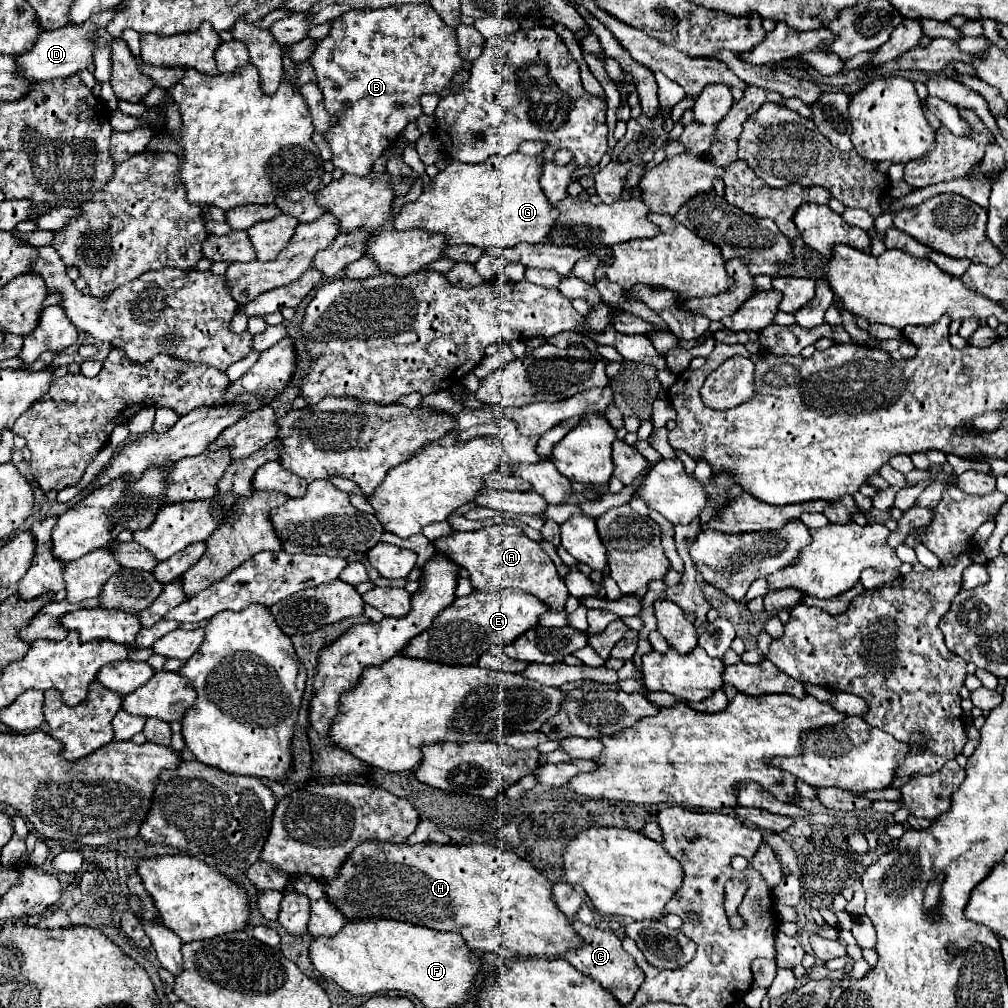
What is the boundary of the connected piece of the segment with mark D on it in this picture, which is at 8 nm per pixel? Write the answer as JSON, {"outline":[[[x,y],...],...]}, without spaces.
{"outline":[[[110,9],[108,13],[100,13],[100,17],[92,17],[92,21],[88,21],[88,25],[80,25],[80,29],[72,29],[72,25],[66,25],[56,31],[40,33],[32,49],[14,55],[18,65],[18,77],[30,81],[48,81],[56,77],[76,75],[80,69],[86,69],[92,63],[92,55],[94,55],[94,37],[88,39],[88,35],[92,33],[92,29],[96,29],[96,25],[106,27],[106,23],[112,19],[112,13],[116,13],[116,9]]]}

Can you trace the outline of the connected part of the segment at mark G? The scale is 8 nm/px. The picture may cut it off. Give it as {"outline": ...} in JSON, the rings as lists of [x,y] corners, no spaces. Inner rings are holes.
{"outline":[[[520,151],[512,155],[492,155],[484,163],[468,165],[452,161],[436,177],[430,189],[424,189],[414,203],[406,203],[392,225],[398,231],[424,229],[446,235],[446,245],[474,245],[480,249],[512,247],[520,241],[542,243],[556,219],[554,205],[548,205],[538,179],[542,173],[542,155],[528,157]]]}

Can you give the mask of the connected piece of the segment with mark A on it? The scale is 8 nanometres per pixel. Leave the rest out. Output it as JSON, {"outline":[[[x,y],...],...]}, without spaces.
{"outline":[[[492,525],[480,531],[454,533],[450,537],[434,541],[434,547],[440,553],[448,553],[452,559],[458,561],[458,565],[462,565],[470,573],[474,591],[494,593],[506,587],[514,587],[538,597],[550,607],[550,611],[562,611],[570,595],[566,585],[560,581],[550,555],[542,549],[540,543],[528,539],[520,527]]]}

